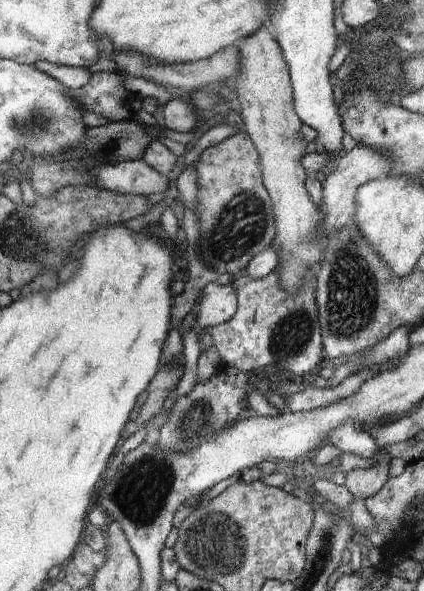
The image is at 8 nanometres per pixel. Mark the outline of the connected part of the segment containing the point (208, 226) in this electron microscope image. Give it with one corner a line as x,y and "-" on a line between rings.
241,130
207,148
195,165
200,184
197,190
197,252
207,268
215,270
219,276
227,273
238,277
249,261
269,248
275,239
272,201
262,182
257,150
246,132

